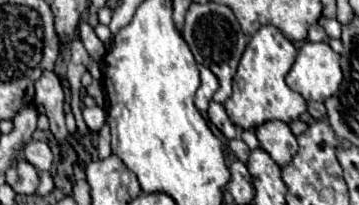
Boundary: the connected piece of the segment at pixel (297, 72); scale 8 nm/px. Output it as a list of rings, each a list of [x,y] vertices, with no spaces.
[[[305,41],[285,77],[287,85],[301,93],[305,101],[325,101],[337,91],[341,79],[339,55],[323,41]]]

